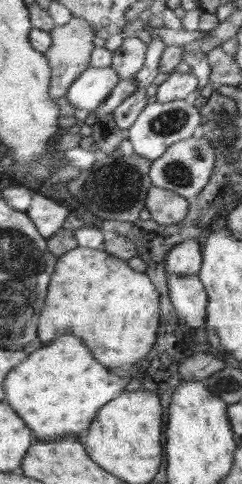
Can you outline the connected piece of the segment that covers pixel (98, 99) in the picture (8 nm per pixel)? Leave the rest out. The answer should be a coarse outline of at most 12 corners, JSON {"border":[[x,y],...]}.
{"border":[[91,66],[67,94],[96,110],[123,78],[114,66]]}

